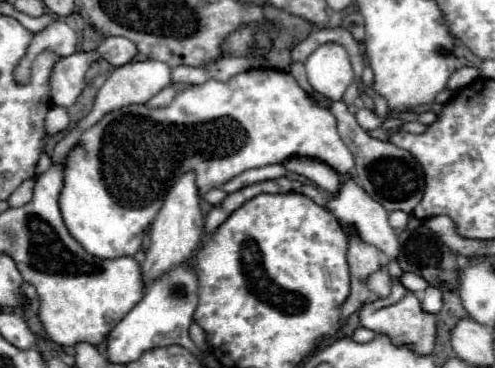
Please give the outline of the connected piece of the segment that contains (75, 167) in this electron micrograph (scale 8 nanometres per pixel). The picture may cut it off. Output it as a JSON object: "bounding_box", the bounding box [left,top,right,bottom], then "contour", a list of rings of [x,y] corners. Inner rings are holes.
{"bounding_box":[59,68,355,258],"contour":[[[271,68],[247,70],[231,76],[227,82],[207,80],[201,86],[189,86],[165,108],[129,104],[107,112],[97,124],[87,128],[79,142],[69,150],[63,168],[59,208],[67,230],[89,254],[97,258],[133,256],[141,248],[151,220],[163,206],[167,192],[185,172],[195,172],[197,190],[199,194],[205,194],[245,170],[279,164],[295,154],[317,158],[339,174],[345,174],[355,166],[353,154],[337,134],[335,116],[327,108],[319,108],[289,72]]]}

